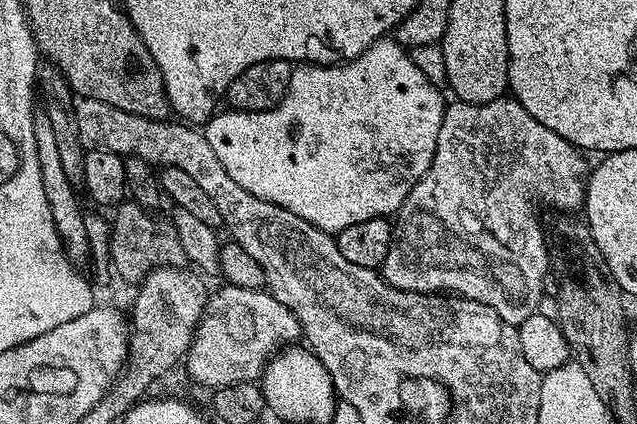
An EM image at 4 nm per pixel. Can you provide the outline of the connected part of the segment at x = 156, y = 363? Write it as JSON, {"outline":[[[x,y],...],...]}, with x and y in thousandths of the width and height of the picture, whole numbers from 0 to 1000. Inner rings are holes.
{"outline":[[[294,630],[243,632],[212,682],[214,710],[204,736],[201,795],[201,856],[195,877],[214,887],[223,901],[232,887],[257,887],[275,858],[281,861],[295,835],[295,818],[308,785],[311,759],[323,715],[322,663]],[[232,755],[239,755],[239,783],[232,783]]]}

